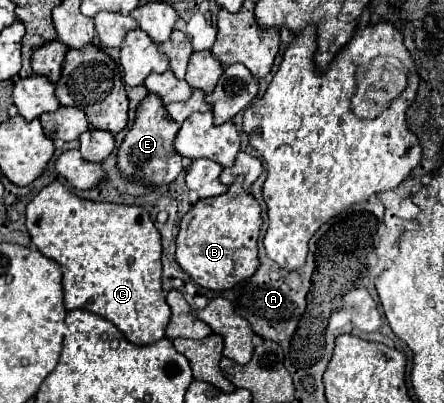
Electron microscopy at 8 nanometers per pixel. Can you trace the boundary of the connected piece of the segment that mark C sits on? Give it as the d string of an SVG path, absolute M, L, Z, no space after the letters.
M51 183L27 205L27 229L35 247L61 265L65 309L85 309L105 317L135 345L155 343L165 337L171 311L161 289L161 235L147 209L81 199L61 183Z

